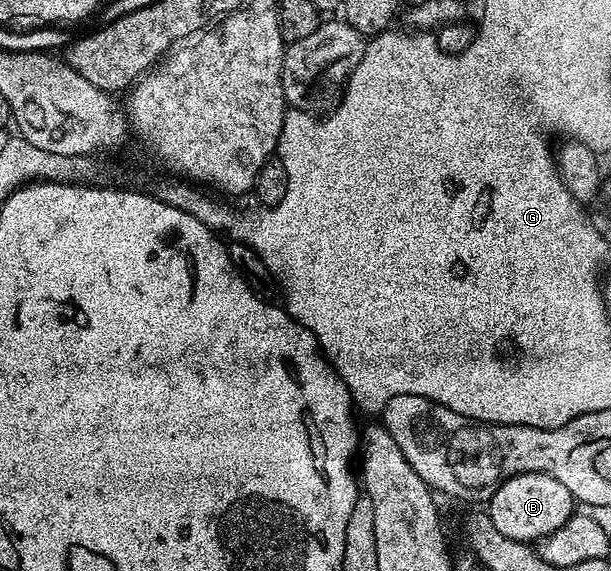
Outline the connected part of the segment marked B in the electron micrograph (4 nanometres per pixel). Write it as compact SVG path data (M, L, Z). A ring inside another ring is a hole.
M518 472L502 482L487 501L487 513L496 529L507 538L524 542L540 542L544 536L559 530L574 515L573 507L575 501L567 486L542 472Z

